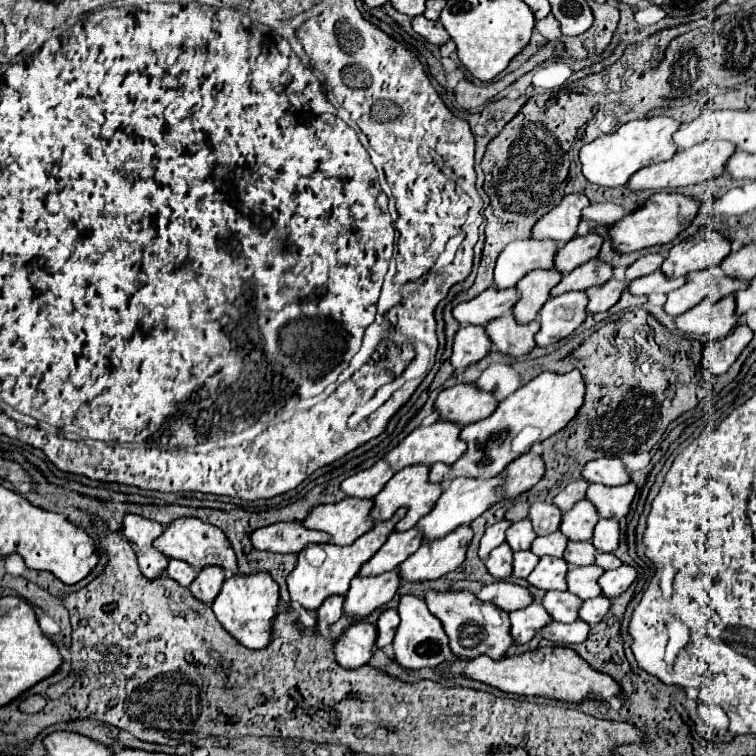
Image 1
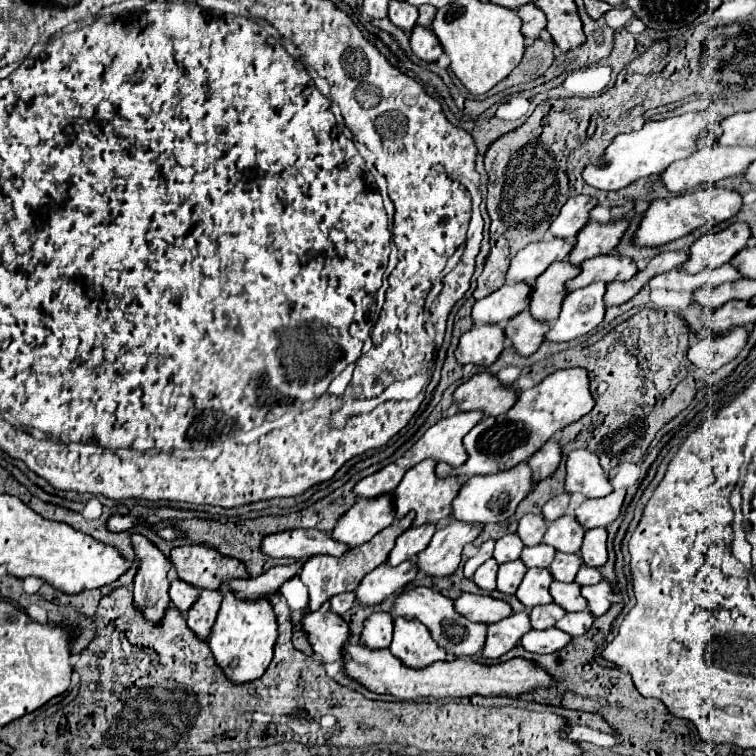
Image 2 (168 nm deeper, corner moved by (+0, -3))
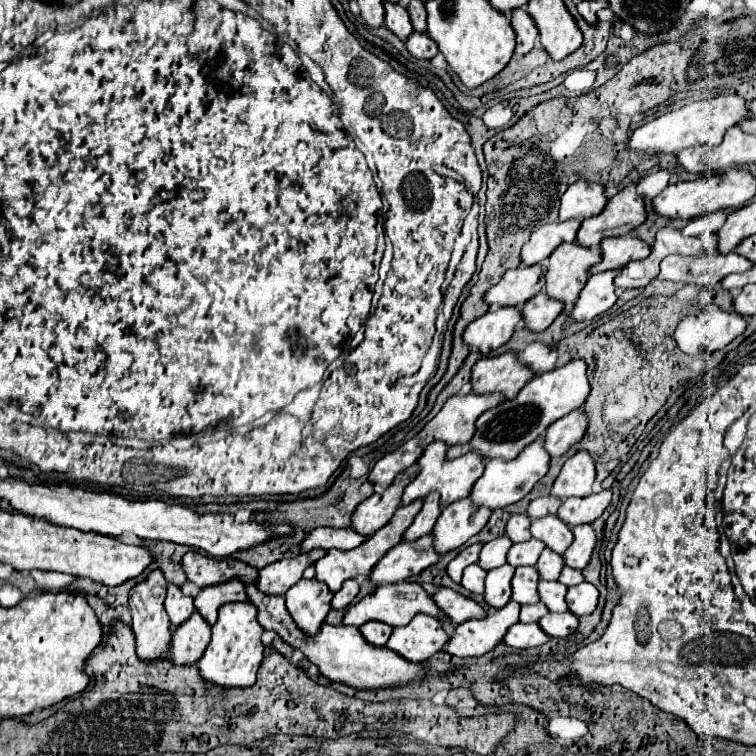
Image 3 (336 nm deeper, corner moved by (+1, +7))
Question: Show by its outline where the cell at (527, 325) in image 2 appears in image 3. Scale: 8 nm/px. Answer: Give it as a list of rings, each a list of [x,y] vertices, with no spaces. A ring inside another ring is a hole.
[[[542,290],[532,300],[528,300],[522,308],[526,328],[532,332],[542,332],[556,320],[556,316],[562,310],[564,310],[564,302],[548,298],[548,294],[544,294],[544,290]]]

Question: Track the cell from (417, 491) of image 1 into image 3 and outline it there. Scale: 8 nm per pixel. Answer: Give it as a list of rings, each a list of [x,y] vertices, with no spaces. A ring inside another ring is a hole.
[[[432,442],[424,454],[420,456],[418,464],[420,464],[420,474],[416,476],[416,480],[412,480],[406,490],[404,490],[404,496],[402,496],[402,504],[410,504],[412,500],[416,498],[424,498],[428,492],[436,490],[440,492],[442,496],[442,504],[448,506],[460,498],[466,498],[474,486],[474,482],[480,478],[480,474],[484,472],[484,458],[476,452],[468,452],[460,458],[454,458],[454,460],[448,460],[446,458],[446,450],[448,446],[444,442]]]

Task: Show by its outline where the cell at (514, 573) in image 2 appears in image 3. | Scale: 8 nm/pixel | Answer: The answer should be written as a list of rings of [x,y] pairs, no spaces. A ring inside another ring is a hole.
[[[504,564],[496,570],[490,570],[486,574],[486,588],[484,588],[484,602],[490,608],[504,608],[510,602],[510,580],[512,580],[514,568],[510,564]]]

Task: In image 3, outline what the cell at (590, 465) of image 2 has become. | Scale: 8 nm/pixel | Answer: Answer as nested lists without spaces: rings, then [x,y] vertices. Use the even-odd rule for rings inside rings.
[[[576,452],[572,458],[568,458],[552,486],[552,496],[564,500],[564,498],[584,498],[592,494],[592,484],[596,480],[594,462],[588,452]]]

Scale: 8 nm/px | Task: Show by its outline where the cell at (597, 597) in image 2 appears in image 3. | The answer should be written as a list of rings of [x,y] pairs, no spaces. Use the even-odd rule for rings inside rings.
[[[582,582],[578,586],[568,588],[566,602],[568,602],[568,610],[572,614],[576,614],[578,618],[588,616],[588,614],[594,612],[594,608],[598,604],[598,590],[592,584]]]

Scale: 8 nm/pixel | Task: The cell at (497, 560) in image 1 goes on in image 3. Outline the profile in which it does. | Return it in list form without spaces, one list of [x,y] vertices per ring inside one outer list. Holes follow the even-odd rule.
[[[472,564],[464,570],[460,584],[472,594],[482,594],[484,592],[484,578],[486,578],[486,572],[478,564]]]

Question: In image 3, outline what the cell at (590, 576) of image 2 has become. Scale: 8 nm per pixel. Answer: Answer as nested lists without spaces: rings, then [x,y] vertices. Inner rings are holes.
[[[566,566],[566,568],[562,570],[562,574],[560,574],[558,582],[570,588],[570,586],[576,586],[576,584],[584,582],[584,576],[582,576],[582,572],[580,572],[580,570],[572,570],[572,568],[568,568],[568,566]]]

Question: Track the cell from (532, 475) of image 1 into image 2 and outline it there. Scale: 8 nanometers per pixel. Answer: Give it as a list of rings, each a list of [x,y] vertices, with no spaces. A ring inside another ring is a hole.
[[[553,436],[543,448],[539,448],[529,460],[529,468],[533,472],[533,482],[541,482],[543,478],[547,478],[549,474],[553,474],[553,470],[557,468],[557,464],[561,462],[561,448],[559,448],[559,436]]]

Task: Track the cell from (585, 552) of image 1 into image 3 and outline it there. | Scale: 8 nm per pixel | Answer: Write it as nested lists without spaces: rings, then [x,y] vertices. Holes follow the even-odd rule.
[[[544,550],[536,562],[536,570],[540,580],[556,580],[564,568],[564,560],[560,554],[552,554],[552,550]]]

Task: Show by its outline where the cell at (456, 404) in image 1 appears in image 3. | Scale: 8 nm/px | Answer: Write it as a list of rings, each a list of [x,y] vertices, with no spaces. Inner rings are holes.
[[[504,352],[494,358],[482,358],[472,368],[472,388],[476,394],[502,392],[506,398],[516,398],[534,372],[522,364],[516,352]]]

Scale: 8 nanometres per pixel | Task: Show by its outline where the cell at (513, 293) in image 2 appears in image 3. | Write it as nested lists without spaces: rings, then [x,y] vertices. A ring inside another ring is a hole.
[[[518,266],[504,272],[502,280],[492,286],[484,302],[490,306],[524,306],[532,296],[536,296],[544,288],[544,274],[542,266]]]

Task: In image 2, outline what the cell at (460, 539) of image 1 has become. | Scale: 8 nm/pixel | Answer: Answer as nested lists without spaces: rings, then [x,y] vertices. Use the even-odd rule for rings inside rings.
[[[451,520],[445,528],[437,530],[429,542],[429,546],[417,554],[419,574],[425,576],[451,576],[461,562],[461,552],[465,544],[473,542],[483,524],[465,524]]]

